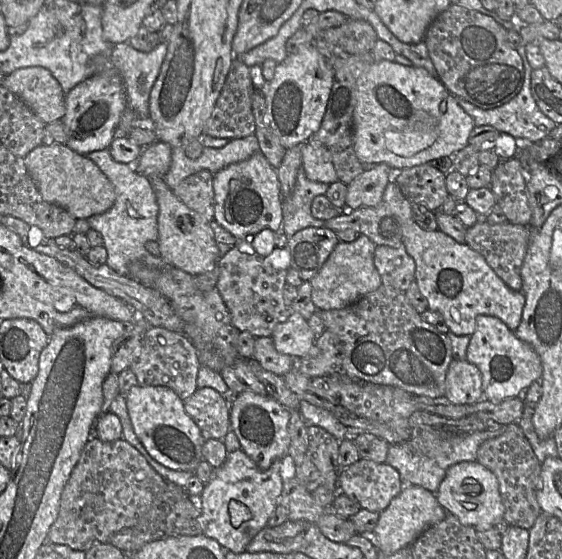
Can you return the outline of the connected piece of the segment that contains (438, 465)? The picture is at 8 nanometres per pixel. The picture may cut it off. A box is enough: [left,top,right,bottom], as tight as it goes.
[386,427,505,493]

